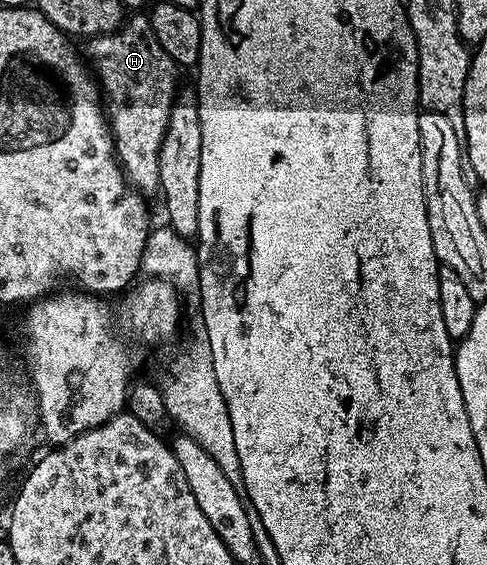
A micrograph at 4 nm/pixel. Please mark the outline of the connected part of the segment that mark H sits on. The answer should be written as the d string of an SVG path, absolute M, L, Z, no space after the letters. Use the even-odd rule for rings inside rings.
M143 16L143 18L128 17L119 29L114 30L112 34L98 34L95 38L86 39L85 46L87 46L87 54L85 50L85 58L89 63L90 69L93 71L94 77L97 79L102 97L105 99L105 113L107 121L111 128L111 136L115 140L115 157L118 158L120 166L123 168L123 177L127 179L128 183L134 189L138 190L144 196L153 195L159 188L159 152L161 150L161 140L167 131L169 124L169 112L171 105L175 103L175 96L177 93L177 85L175 86L175 73L177 67L175 61L169 56L169 52L165 52L165 48L161 48L160 42L157 41L157 36L153 36L153 28L151 27L150 17Z

